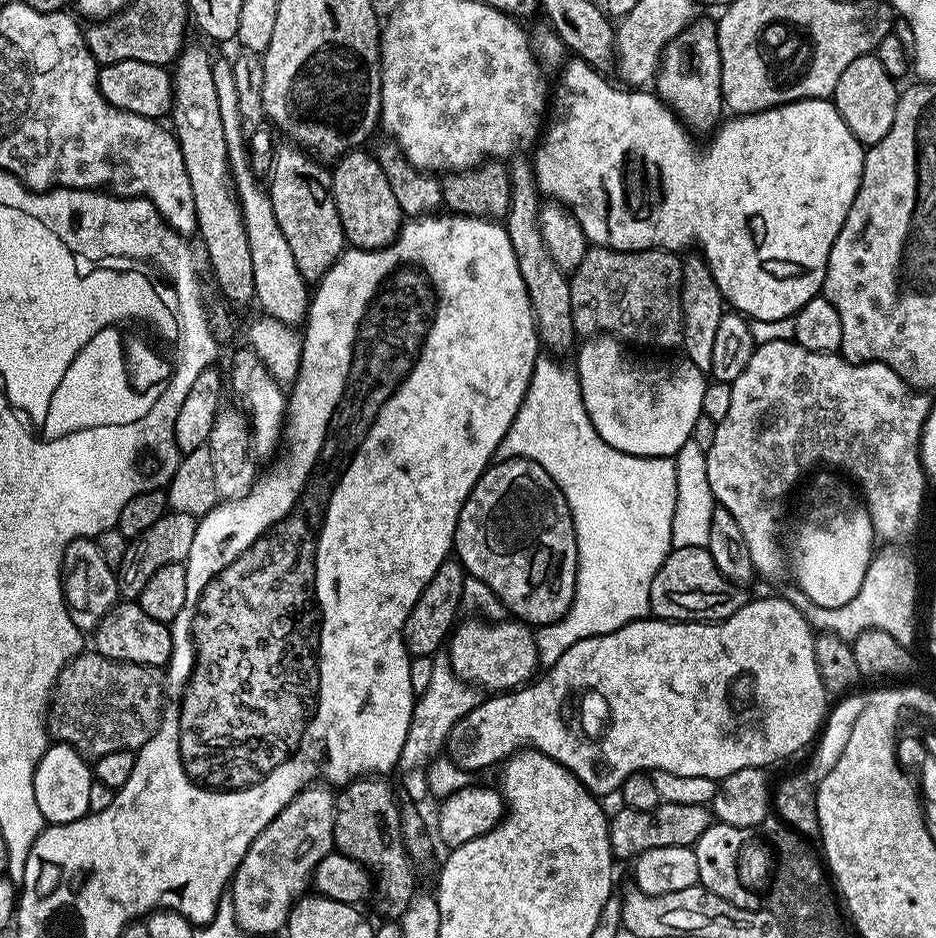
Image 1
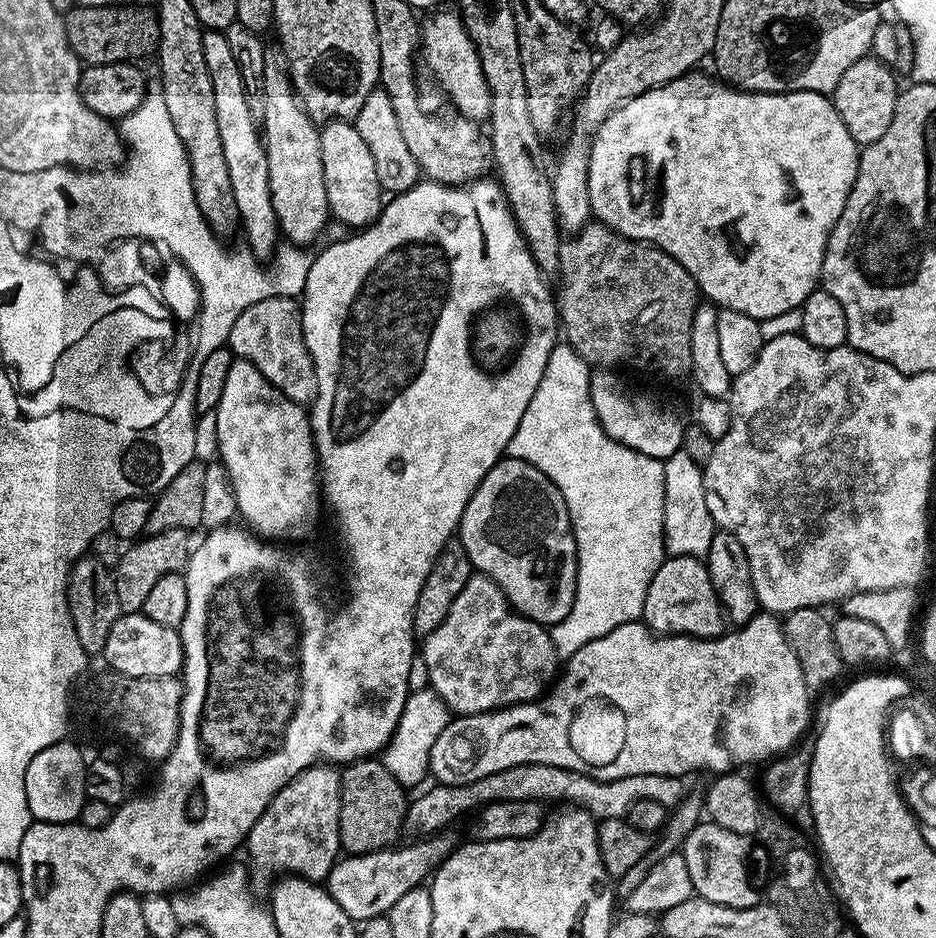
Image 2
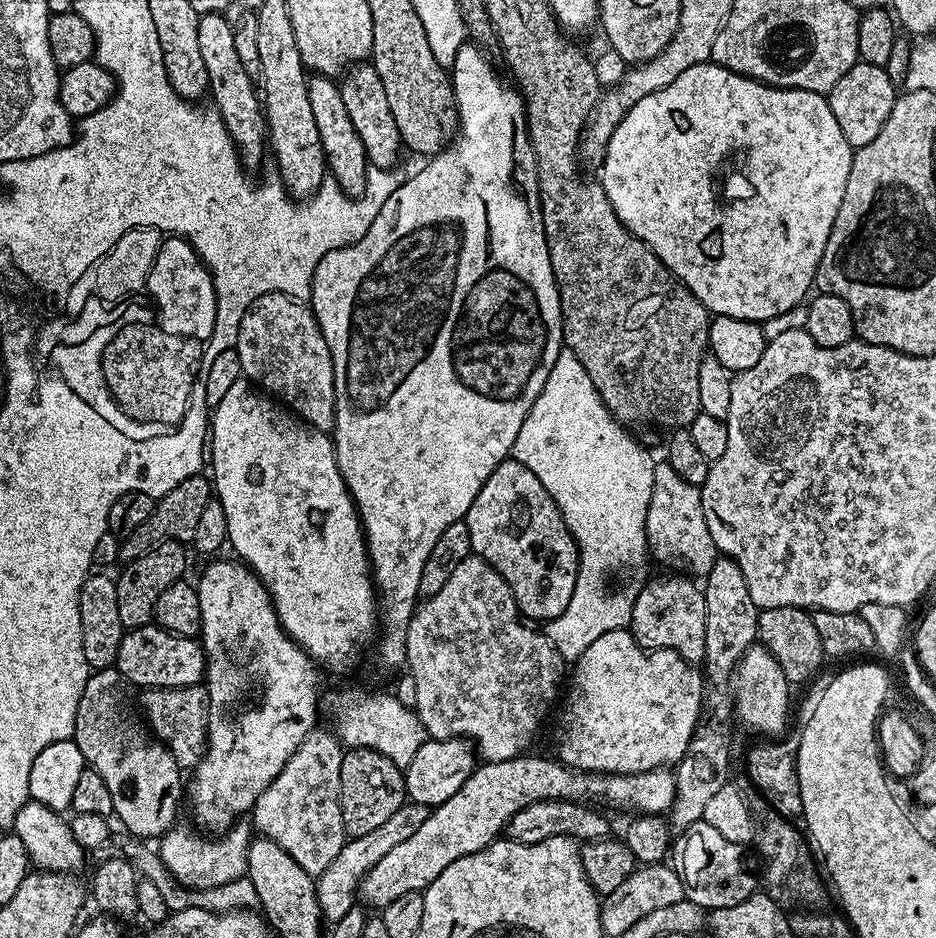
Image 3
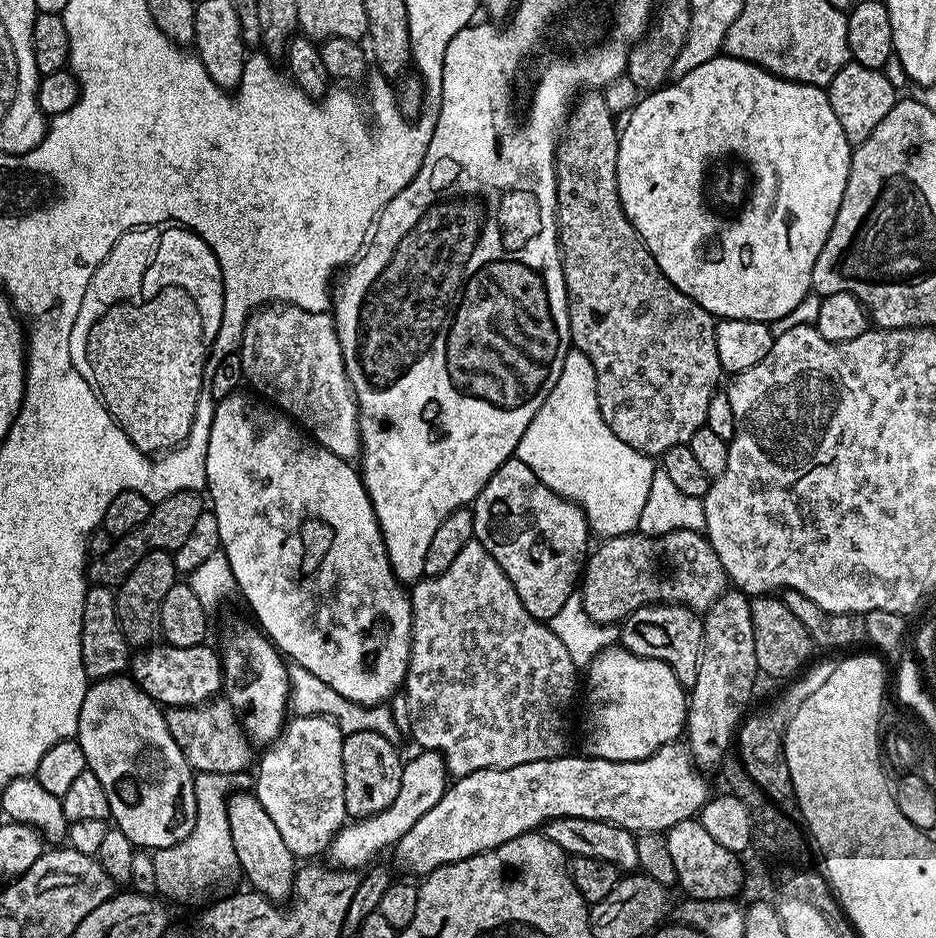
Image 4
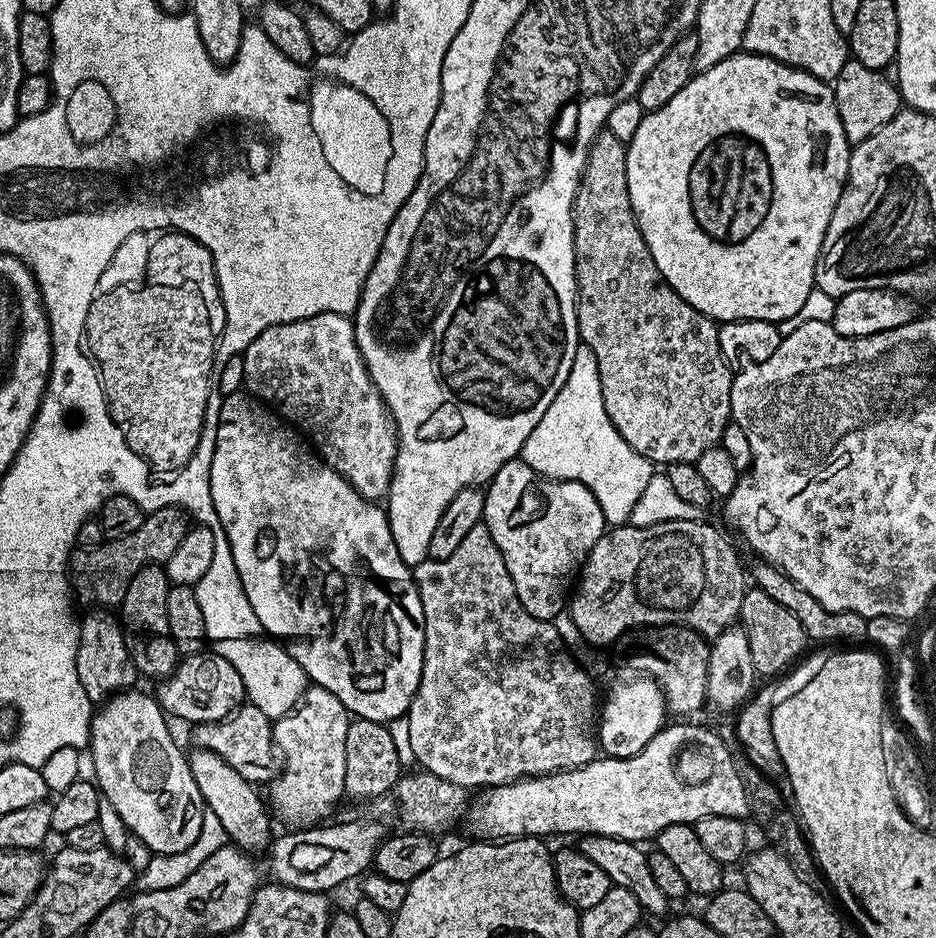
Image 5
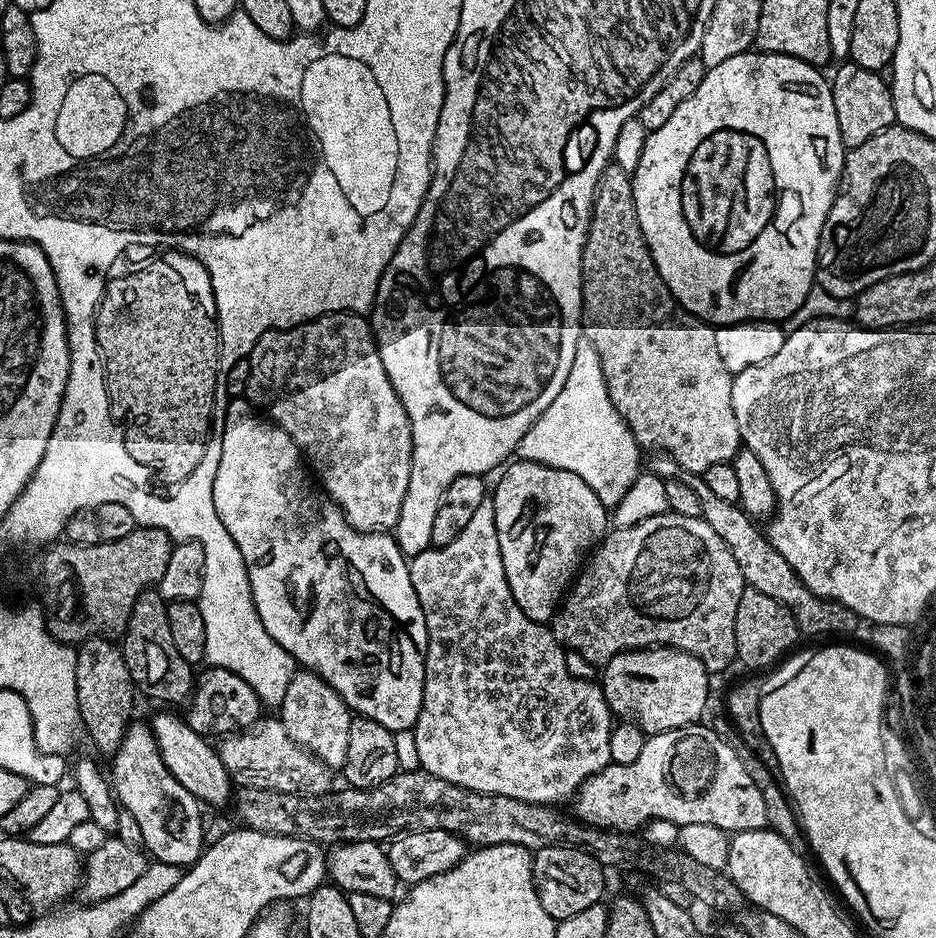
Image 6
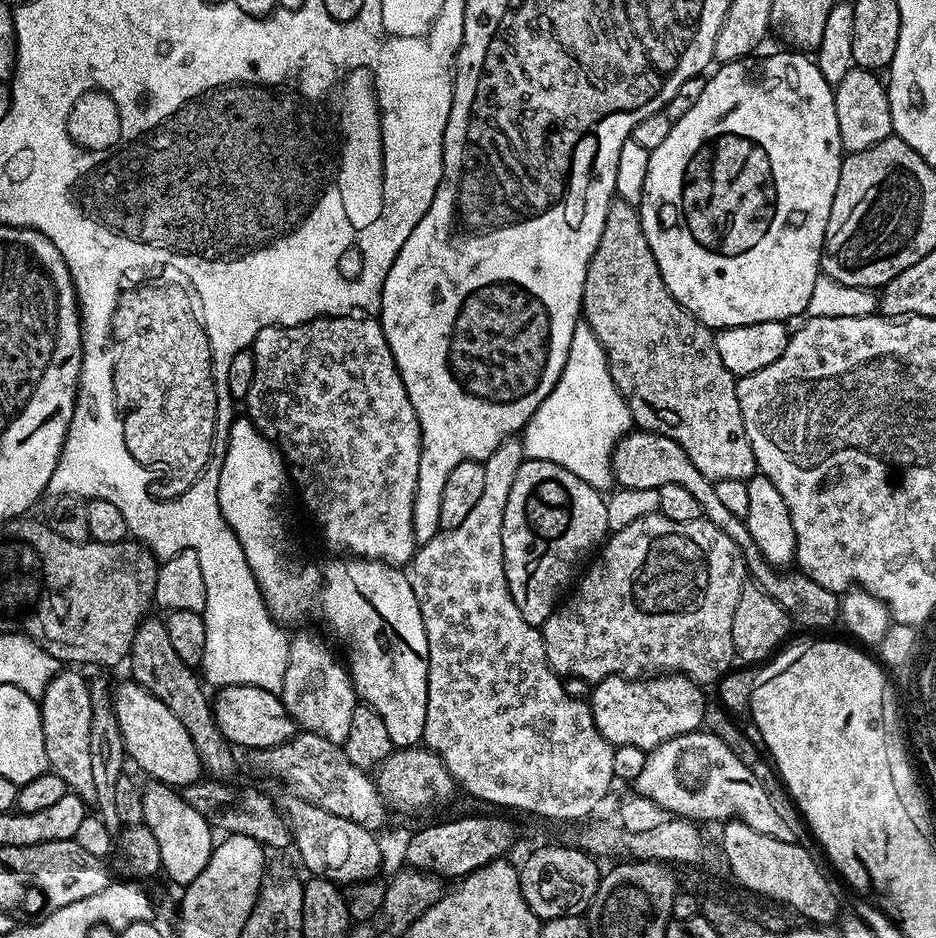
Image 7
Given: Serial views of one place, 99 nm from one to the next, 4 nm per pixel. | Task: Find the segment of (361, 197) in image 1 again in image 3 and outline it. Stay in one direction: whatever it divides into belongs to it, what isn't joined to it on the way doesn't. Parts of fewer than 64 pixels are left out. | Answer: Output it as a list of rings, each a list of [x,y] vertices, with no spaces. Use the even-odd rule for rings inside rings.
[[[312,74],[308,77],[308,93],[310,110],[314,110],[314,122],[318,125],[318,138],[322,138],[327,175],[338,182],[339,188],[347,196],[353,198],[361,196],[368,181],[370,165],[366,158],[366,150],[362,146],[362,138],[358,138],[358,130],[354,130],[350,114],[346,114],[339,83],[331,76]]]

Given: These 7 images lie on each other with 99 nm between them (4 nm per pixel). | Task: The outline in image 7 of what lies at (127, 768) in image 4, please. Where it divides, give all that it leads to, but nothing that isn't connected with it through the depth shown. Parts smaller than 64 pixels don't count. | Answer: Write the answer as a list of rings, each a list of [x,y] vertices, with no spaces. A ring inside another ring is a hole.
[[[152,782],[149,785],[149,788],[143,789],[141,798],[144,811],[143,824],[148,827],[158,841],[158,852],[162,854],[160,866],[163,875],[168,875],[174,883],[180,884],[179,886],[186,886],[190,882],[194,882],[194,878],[198,878],[198,874],[202,874],[202,870],[206,870],[206,862],[210,862],[210,854],[214,847],[214,839],[212,840],[214,829],[211,824],[206,822],[206,818],[202,818],[202,814],[198,814],[194,807],[183,800],[177,789],[159,782]]]

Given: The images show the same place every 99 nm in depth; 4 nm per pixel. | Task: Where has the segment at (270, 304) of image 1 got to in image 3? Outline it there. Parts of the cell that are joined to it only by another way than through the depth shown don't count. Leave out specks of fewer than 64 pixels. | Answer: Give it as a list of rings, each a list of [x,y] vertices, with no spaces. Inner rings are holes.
[[[205,12],[198,22],[198,47],[202,53],[202,62],[206,62],[208,75],[208,92],[212,96],[211,103],[219,112],[226,130],[240,156],[240,165],[246,170],[253,170],[266,156],[266,121],[261,97],[253,78],[246,74],[241,59],[238,58],[234,46],[231,22],[224,14]]]

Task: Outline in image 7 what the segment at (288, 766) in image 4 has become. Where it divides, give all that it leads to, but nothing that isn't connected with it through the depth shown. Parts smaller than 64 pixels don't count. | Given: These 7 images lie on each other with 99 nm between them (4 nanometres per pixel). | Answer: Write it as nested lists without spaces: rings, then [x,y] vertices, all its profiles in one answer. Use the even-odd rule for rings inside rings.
[[[300,632],[291,637],[286,678],[278,695],[284,708],[303,731],[343,745],[346,734],[350,734],[350,718],[354,718],[358,697],[347,667],[341,661],[340,664],[336,661],[335,654],[328,649],[329,641],[321,636]]]

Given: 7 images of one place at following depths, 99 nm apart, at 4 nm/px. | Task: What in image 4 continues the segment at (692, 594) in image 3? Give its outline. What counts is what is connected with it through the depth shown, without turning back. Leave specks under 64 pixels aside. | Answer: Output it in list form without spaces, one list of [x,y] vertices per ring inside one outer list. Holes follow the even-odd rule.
[[[644,604],[625,618],[619,630],[619,643],[623,648],[642,658],[666,662],[685,689],[695,686],[703,646],[704,621],[692,609],[683,608],[680,604]]]

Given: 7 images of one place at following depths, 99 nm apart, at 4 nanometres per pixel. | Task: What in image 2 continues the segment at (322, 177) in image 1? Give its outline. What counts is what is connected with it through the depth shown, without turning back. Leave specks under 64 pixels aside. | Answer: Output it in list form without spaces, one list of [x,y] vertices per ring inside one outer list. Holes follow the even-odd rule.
[[[268,50],[265,54],[266,112],[262,119],[262,135],[266,150],[266,166],[270,166],[270,202],[274,202],[274,214],[280,223],[283,237],[291,244],[309,246],[324,232],[330,221],[326,178],[322,178],[322,142],[317,121],[311,120],[296,97],[292,79],[288,77],[288,64],[279,50]]]

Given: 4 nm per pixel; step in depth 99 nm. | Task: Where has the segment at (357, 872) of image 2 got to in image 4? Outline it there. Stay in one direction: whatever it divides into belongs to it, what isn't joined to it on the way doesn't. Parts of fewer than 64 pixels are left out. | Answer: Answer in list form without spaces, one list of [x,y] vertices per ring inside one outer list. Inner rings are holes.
[[[677,742],[675,744],[667,744],[662,746],[654,754],[650,754],[641,760],[603,760],[600,756],[590,756],[587,754],[579,754],[580,756],[572,756],[573,754],[565,754],[558,758],[550,758],[542,762],[522,762],[522,766],[510,766],[509,768],[487,768],[486,770],[478,770],[474,774],[466,774],[459,777],[455,782],[449,783],[448,789],[444,792],[444,797],[438,802],[438,806],[434,806],[434,810],[426,810],[426,814],[422,814],[422,818],[418,818],[418,822],[414,822],[414,826],[410,826],[410,830],[394,845],[394,853],[396,852],[396,860],[408,872],[413,872],[417,878],[423,878],[428,873],[438,870],[447,864],[454,862],[462,862],[471,856],[477,856],[483,852],[494,850],[498,846],[502,846],[506,842],[510,842],[514,838],[518,838],[527,832],[537,831],[541,826],[548,823],[554,818],[590,818],[598,822],[610,822],[619,828],[630,830],[634,834],[641,832],[662,832],[667,833],[678,822],[693,819],[704,807],[704,803],[710,799],[710,791],[708,792],[708,784],[704,781],[705,773],[700,771],[693,764],[692,755],[689,752],[687,743]]]

